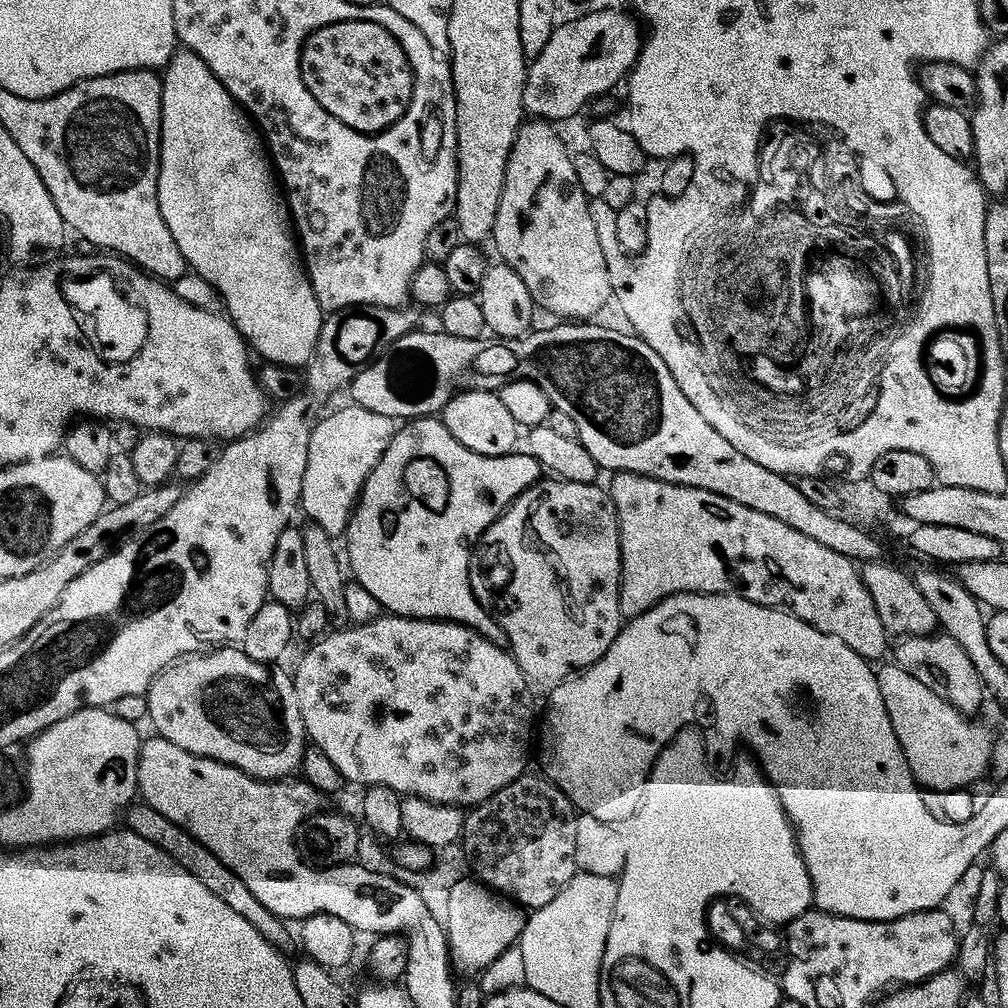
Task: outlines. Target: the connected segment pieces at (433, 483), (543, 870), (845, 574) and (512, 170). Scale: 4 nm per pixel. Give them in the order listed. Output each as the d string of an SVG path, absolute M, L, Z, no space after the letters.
M413 418L407 421L366 478L348 522L348 564L356 575L353 576L355 583L368 590L381 609L389 613L412 616L416 620L451 620L454 624L472 628L487 640L503 641L504 631L470 590L468 554L509 502L541 476L539 462L527 451L513 450L504 456L478 454L462 446L462 442L446 430L443 419Z
M520 776L465 815L460 840L473 875L525 909L541 908L578 870L574 858L575 817L569 799L544 777Z
M617 472L611 479L612 481L606 484L606 491L608 497L612 499L612 505L616 511L618 530L620 531L620 593L618 594L618 606L620 607L621 617L640 616L643 612L655 606L659 600L664 600L667 596L673 596L679 592L723 592L726 588L725 580L729 584L729 586L727 585L729 589L735 590L750 602L761 604L767 608L780 608L783 612L788 612L794 618L806 622L811 628L818 629L822 634L830 634L834 638L838 638L838 642L850 646L850 650L854 650L869 662L879 661L881 659L879 656L887 650L888 640L890 641L889 633L885 632L882 626L882 618L878 618L878 610L874 610L874 604L860 580L857 567L848 557L822 546L822 542L814 542L814 538L806 538L806 534L798 534L798 530L786 526L786 522L778 522L778 518L770 518L770 514L750 510L750 506L742 506L738 502L714 494L710 490L662 482L649 476L639 476L633 472Z
M535 118L521 123L506 162L498 214L494 218L490 240L496 243L496 252L500 255L497 257L517 272L541 309L544 307L556 318L568 322L584 322L595 317L592 315L604 303L609 303L612 295L604 261L606 250L600 245L598 232L590 218L589 197L585 196L582 186L578 186L572 156L552 128L555 127L549 121Z

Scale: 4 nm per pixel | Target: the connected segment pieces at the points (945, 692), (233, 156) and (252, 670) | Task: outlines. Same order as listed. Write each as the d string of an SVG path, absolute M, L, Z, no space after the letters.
M947 634L930 636L906 636L899 641L894 662L906 674L918 678L926 690L938 694L947 704L965 714L973 714L980 708L980 703L986 700L986 689L980 680L978 670L974 670L974 662Z
M177 50L172 53L168 63L162 69L162 94L160 95L160 173L158 174L158 206L166 226L170 226L170 234L174 234L174 242L178 242L178 250L182 250L184 263L195 275L200 276L216 289L216 295L224 300L223 311L229 320L236 325L244 337L249 349L261 356L261 361L277 366L307 365L316 352L316 343L320 327L324 321L318 298L314 294L308 273L302 263L302 252L290 231L290 213L286 207L285 197L278 187L273 165L270 163L266 144L255 131L248 129L249 113L237 104L236 99L222 86L220 79L202 62L197 52Z
M221 646L215 650L181 656L179 660L169 662L150 682L146 693L148 698L147 719L149 721L152 720L153 726L156 727L153 728L155 735L160 736L163 740L174 742L174 746L182 746L182 750L186 750L190 754L205 756L211 760L229 764L238 770L242 770L247 776L253 776L256 780L279 780L291 777L301 767L301 756L306 747L306 733L289 673L287 671L285 673L271 672L272 670L269 665L259 664L257 660L250 658L243 650L236 646Z

